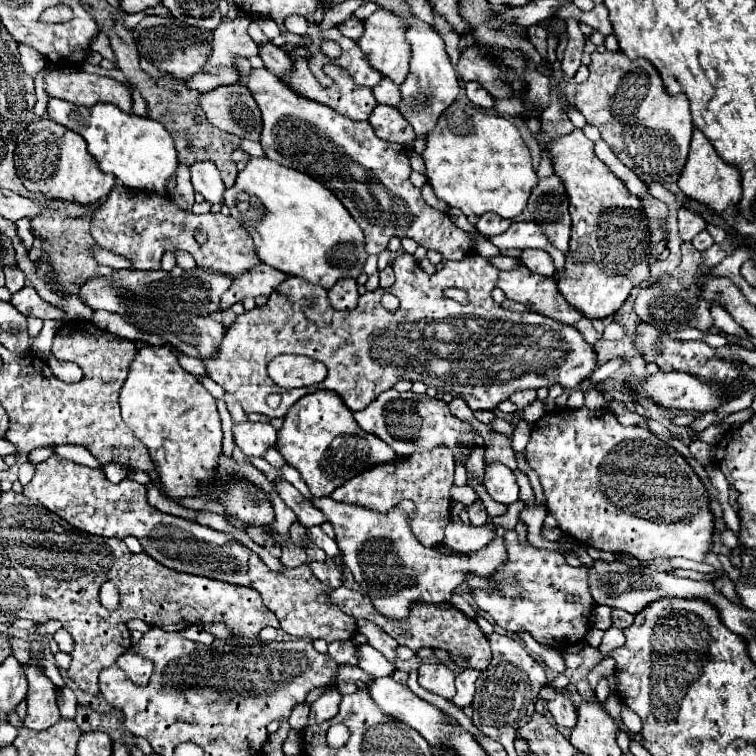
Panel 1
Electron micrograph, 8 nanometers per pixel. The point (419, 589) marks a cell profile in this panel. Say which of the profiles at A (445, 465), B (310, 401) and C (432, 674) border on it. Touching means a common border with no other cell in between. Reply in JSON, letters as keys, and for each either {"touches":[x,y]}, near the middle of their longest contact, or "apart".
{"A":{"touches":[389,512]},"B":{"touches":[322,497]},"C":"apart"}

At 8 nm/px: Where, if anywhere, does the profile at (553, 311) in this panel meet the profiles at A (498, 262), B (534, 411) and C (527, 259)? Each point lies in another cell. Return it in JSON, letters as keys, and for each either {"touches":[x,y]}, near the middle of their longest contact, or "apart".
{"A":{"touches":[511,268]},"B":"apart","C":{"touches":[537,273]}}

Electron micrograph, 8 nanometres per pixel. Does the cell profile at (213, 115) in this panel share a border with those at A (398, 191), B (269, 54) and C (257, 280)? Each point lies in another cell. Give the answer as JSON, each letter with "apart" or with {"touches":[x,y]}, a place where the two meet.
{"A":{"touches":[257,107]},"B":"apart","C":"apart"}

